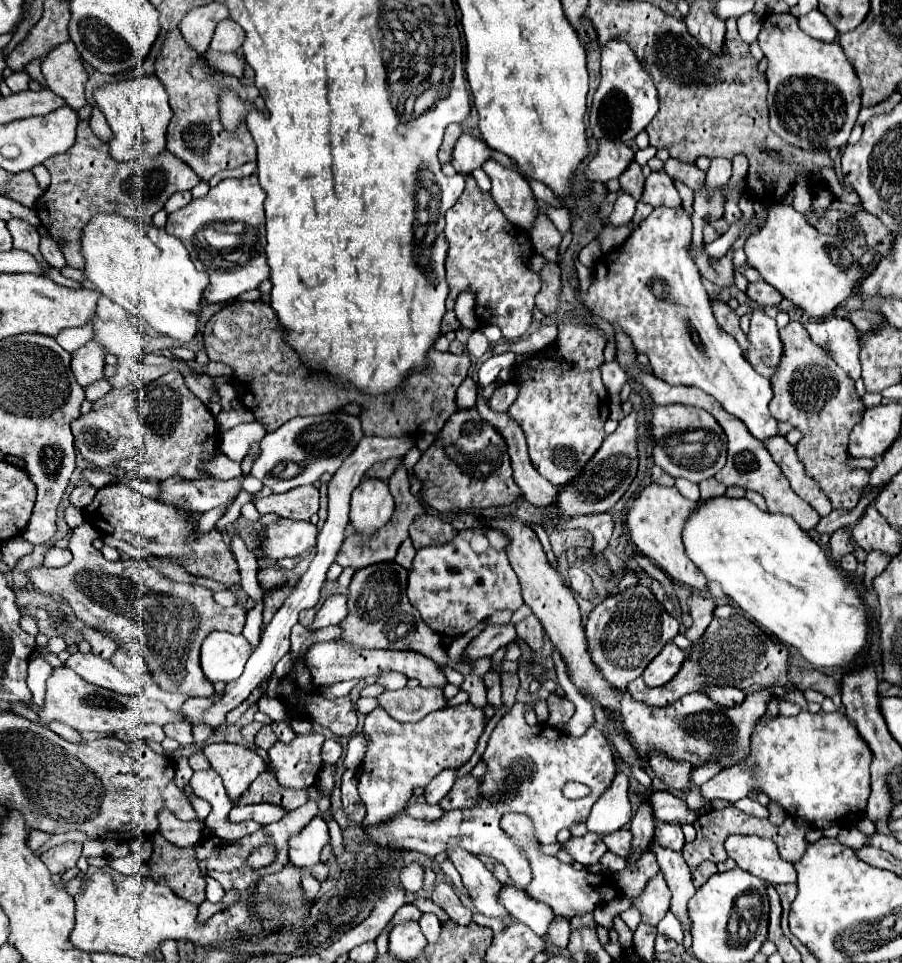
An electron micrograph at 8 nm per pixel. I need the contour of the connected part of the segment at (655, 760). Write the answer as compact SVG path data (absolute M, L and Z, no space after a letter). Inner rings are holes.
M655 753L651 755L649 765L667 787L677 789L677 791L685 789L685 785L689 783L689 773L693 771L691 765L687 765L687 763L677 763L677 761L671 761L665 757L655 757Z

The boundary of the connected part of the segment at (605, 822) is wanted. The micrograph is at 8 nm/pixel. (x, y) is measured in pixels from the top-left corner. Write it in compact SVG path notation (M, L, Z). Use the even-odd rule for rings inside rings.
M621 771L611 783L611 789L607 789L607 793L603 793L603 797L591 809L591 815L587 819L587 829L591 833L601 835L617 831L631 819L627 789L629 789L629 777Z

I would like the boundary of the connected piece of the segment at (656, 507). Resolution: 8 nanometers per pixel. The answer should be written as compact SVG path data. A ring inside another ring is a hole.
M653 483L641 491L641 495L635 499L631 511L627 513L627 529L629 529L631 539L637 545L637 549L645 557L655 561L671 579L675 579L687 587L693 587L697 591L707 591L705 575L685 555L685 547L681 541L683 525L691 517L693 509L697 509L697 501L685 499L675 487L661 487L661 485Z

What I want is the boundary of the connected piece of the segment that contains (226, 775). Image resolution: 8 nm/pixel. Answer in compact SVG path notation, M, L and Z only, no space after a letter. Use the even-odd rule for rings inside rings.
M239 743L207 745L205 757L209 759L211 769L215 769L221 775L231 801L237 801L241 797L241 793L247 791L251 781L261 771L267 771L265 761L255 751L251 751Z

